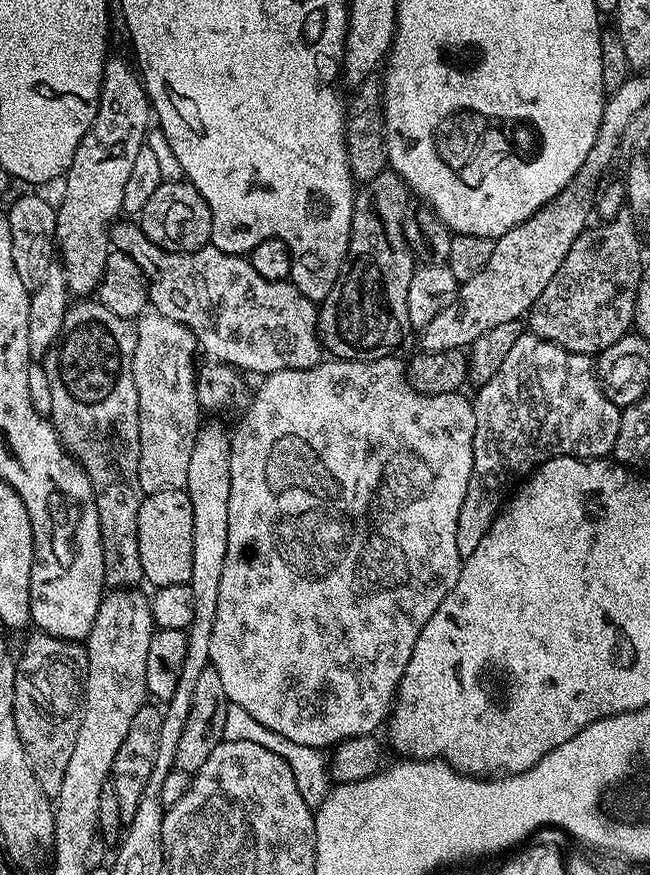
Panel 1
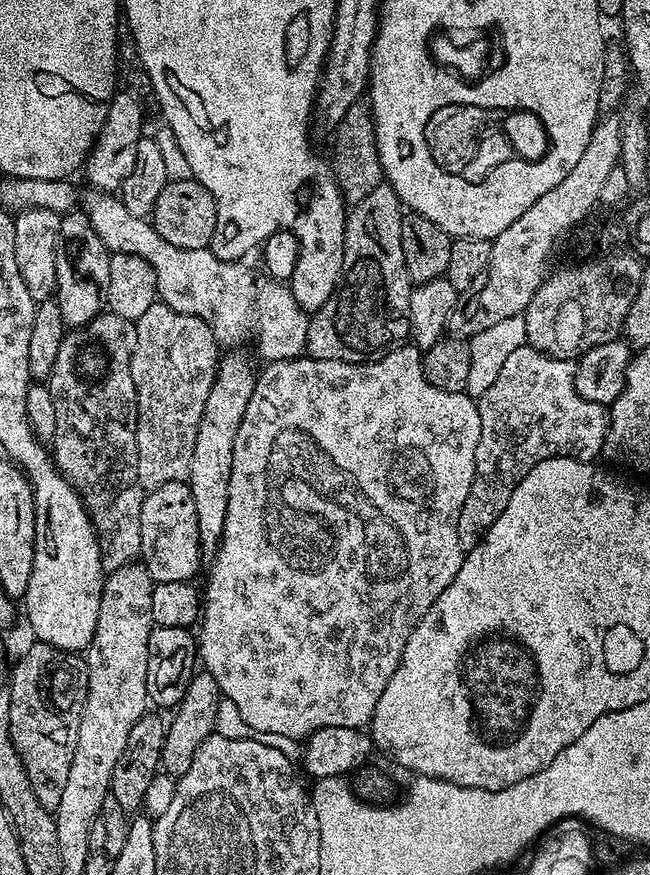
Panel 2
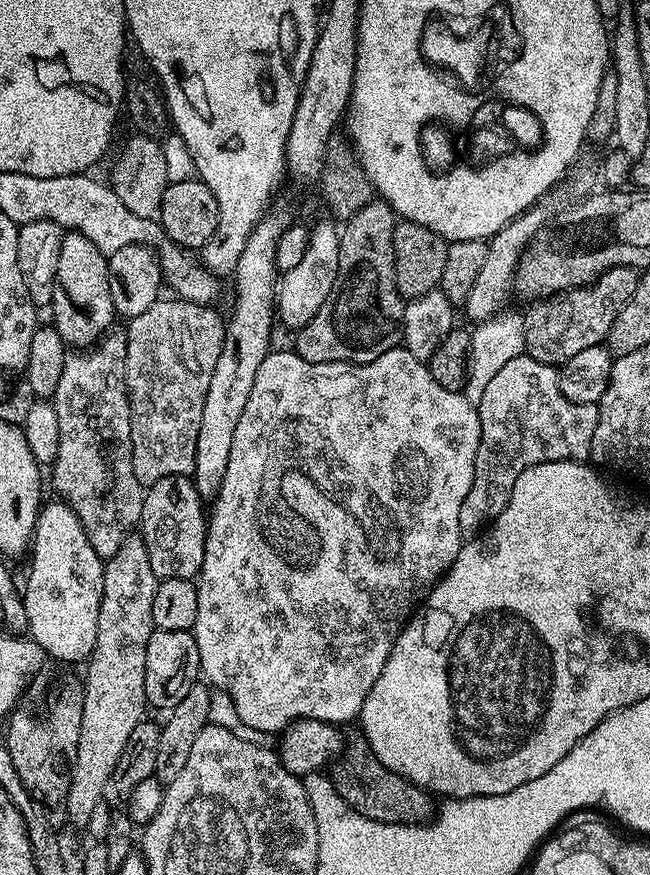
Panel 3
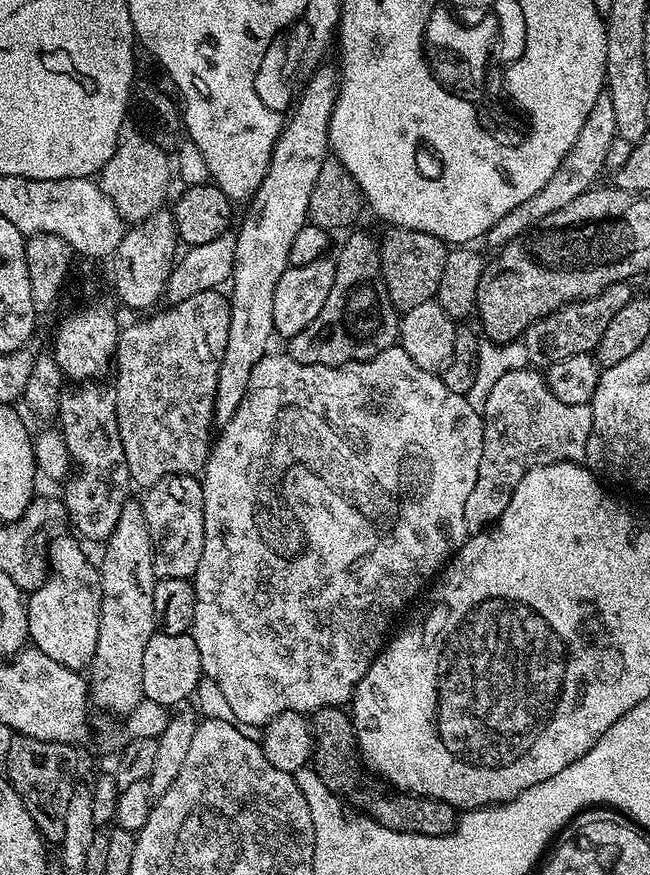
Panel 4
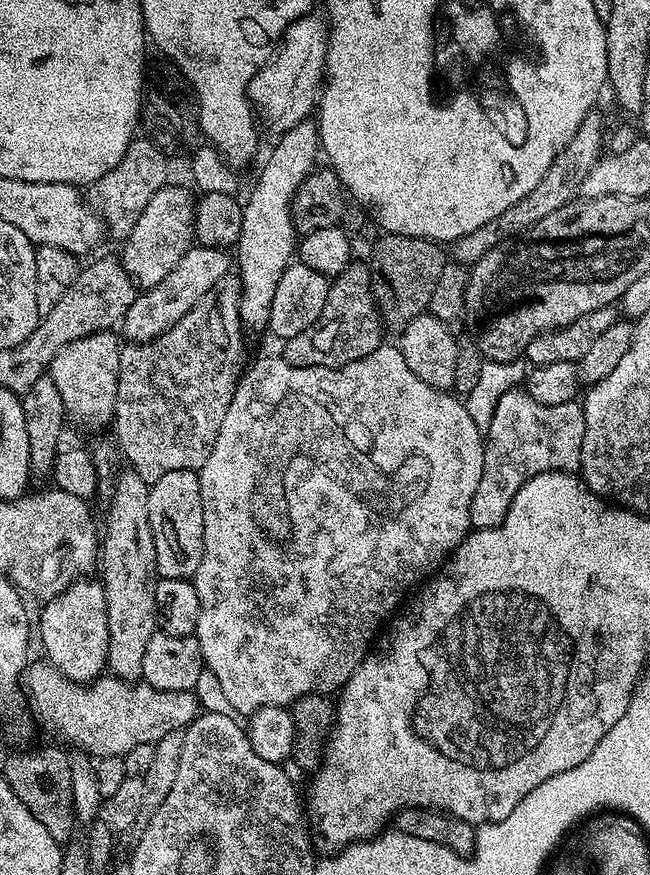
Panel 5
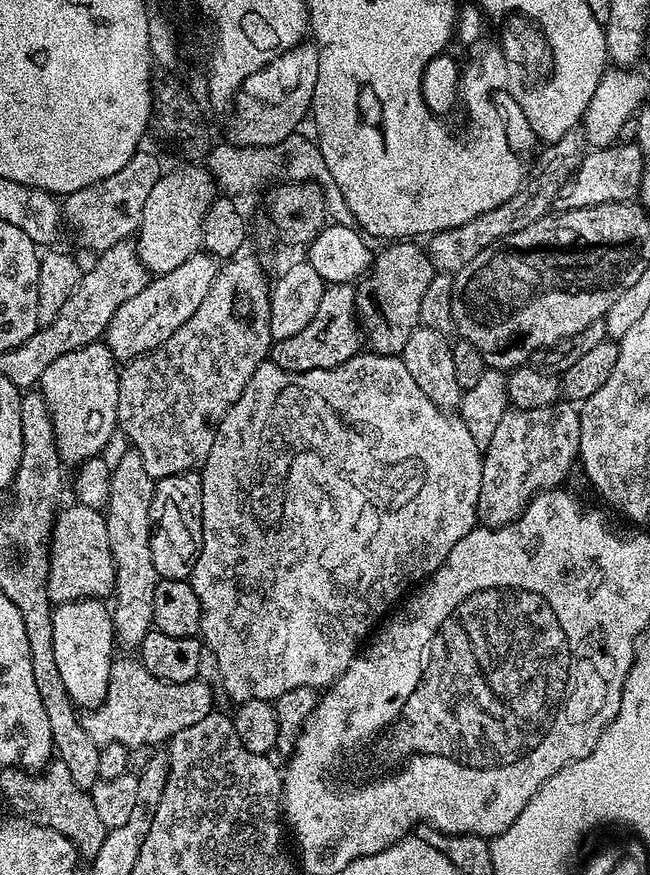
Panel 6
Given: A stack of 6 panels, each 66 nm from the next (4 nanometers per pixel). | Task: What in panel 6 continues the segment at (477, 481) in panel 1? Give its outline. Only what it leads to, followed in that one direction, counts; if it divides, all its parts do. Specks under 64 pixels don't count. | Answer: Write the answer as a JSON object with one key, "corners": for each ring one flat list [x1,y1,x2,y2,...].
{"corners":[[557,402,538,410,509,407,494,438,482,455,482,490,478,494,477,521,485,528,513,524,524,507,546,488,563,485,580,455,580,414,572,402]]}

